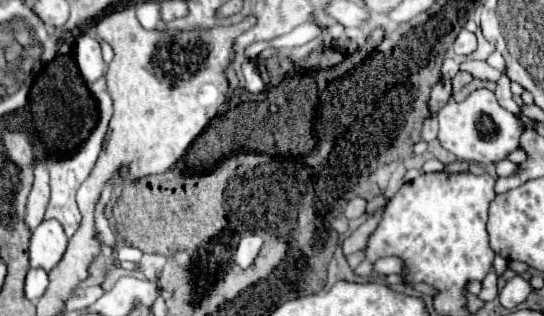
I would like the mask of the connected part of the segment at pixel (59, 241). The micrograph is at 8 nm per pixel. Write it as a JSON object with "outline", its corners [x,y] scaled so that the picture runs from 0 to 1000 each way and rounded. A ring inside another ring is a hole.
{"outline":[[[77,696],[55,753],[55,842],[92,861],[121,797],[125,753],[107,696]]]}

